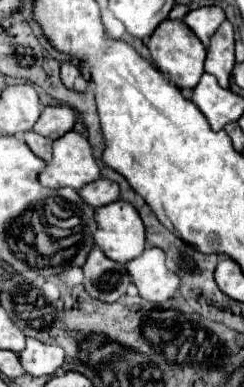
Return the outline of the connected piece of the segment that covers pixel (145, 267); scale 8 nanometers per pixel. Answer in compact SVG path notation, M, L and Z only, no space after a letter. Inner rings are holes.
M148 247L140 257L126 263L132 283L138 287L140 297L150 303L164 303L174 297L180 287L176 273L168 271L166 255L160 247Z

